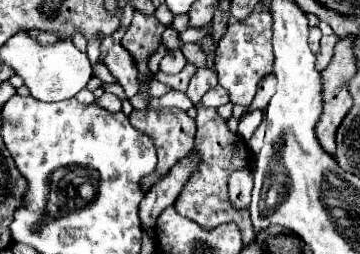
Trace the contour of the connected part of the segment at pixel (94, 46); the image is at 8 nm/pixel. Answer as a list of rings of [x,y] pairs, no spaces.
[[[99,36],[96,39],[88,42],[88,44],[87,44],[87,55],[88,55],[88,58],[92,64],[92,66],[96,62],[99,62],[100,46],[101,46],[102,41],[103,41],[103,37]]]

